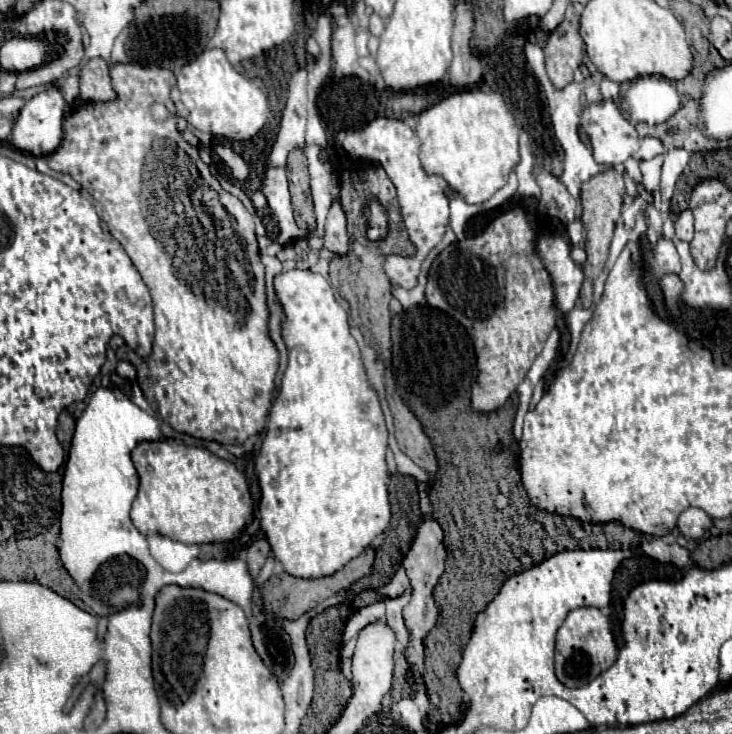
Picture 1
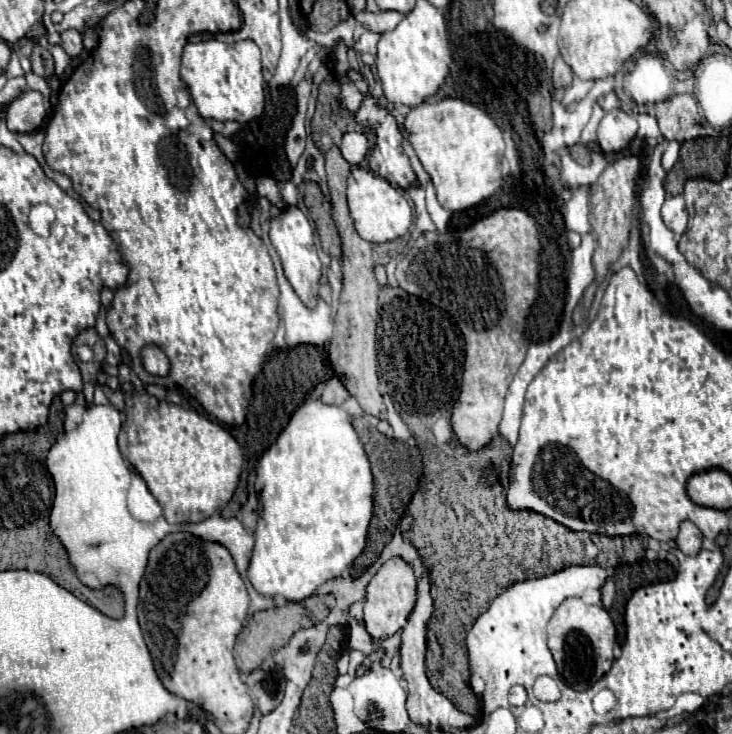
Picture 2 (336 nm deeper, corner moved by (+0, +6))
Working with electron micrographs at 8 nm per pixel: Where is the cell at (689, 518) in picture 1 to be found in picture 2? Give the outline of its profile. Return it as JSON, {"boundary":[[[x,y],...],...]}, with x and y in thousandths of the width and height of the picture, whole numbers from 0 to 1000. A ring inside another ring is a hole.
{"boundary":[[[933,710],[930,713],[930,723],[922,734],[925,745],[936,753],[936,756],[952,756],[958,751],[958,740],[960,740],[960,729],[955,723],[955,718],[944,710]]]}

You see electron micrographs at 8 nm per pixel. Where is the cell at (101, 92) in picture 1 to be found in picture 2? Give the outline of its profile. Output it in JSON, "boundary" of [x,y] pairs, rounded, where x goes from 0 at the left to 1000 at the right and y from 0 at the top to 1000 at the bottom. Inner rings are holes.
{"boundary":[[[92,40],[92,42],[83,42],[83,64],[92,69],[92,75],[102,78],[111,72],[113,67],[113,48],[111,42],[105,40]]]}

